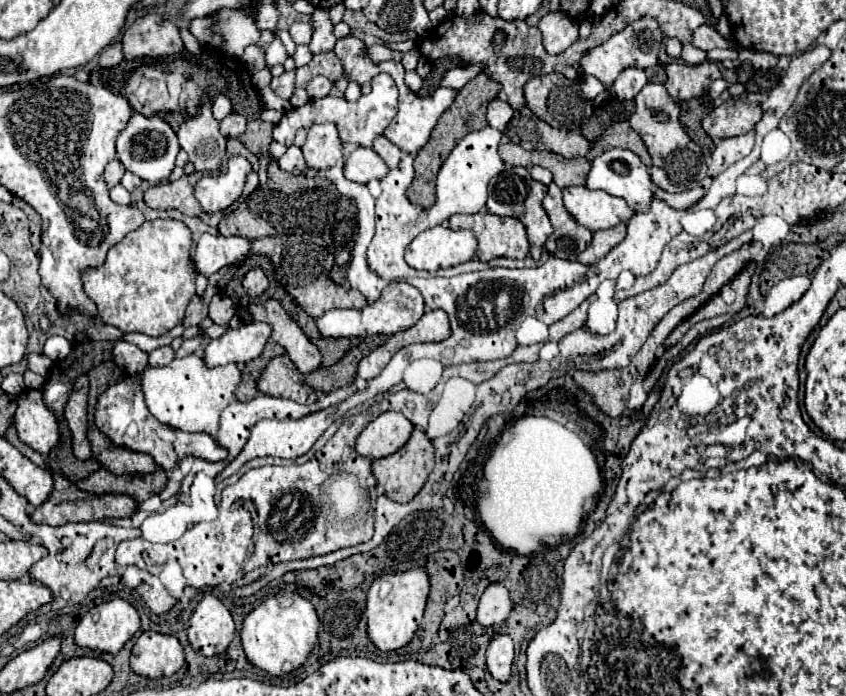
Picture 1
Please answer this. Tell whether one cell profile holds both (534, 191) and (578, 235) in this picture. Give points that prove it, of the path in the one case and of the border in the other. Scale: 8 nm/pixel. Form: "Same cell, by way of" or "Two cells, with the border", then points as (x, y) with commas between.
Two cells, with the border (544, 249), (545, 242), (553, 233), (553, 226), (551, 226), (551, 221), (542, 205), (542, 201), (548, 192), (548, 186)

